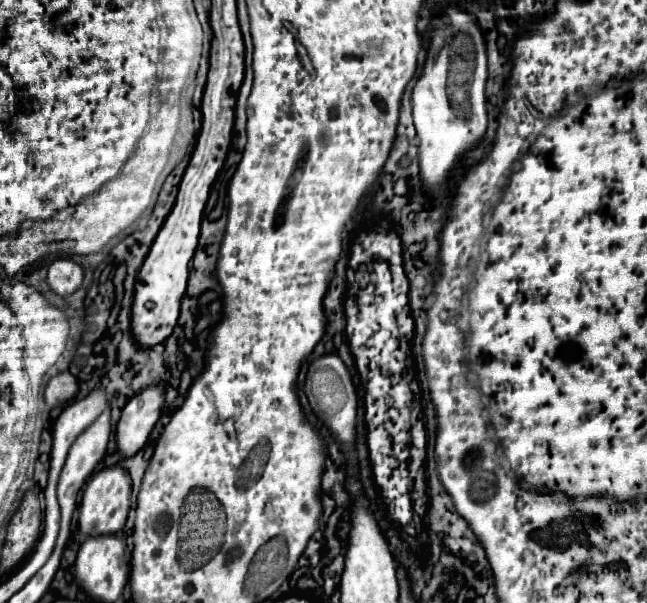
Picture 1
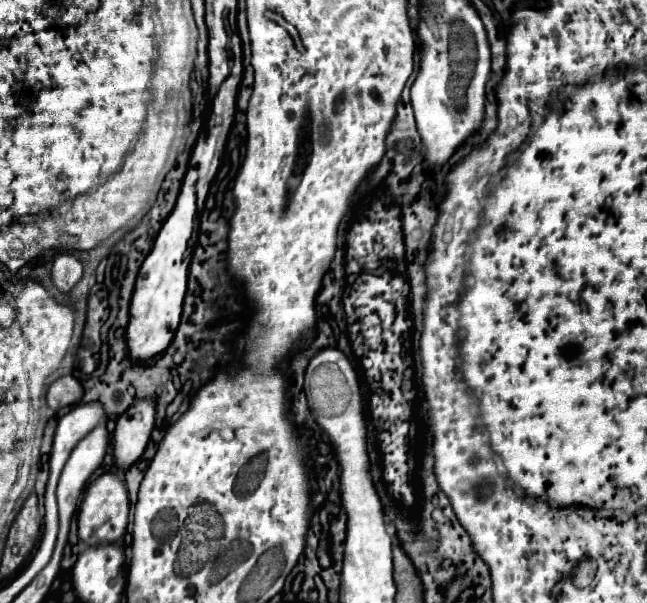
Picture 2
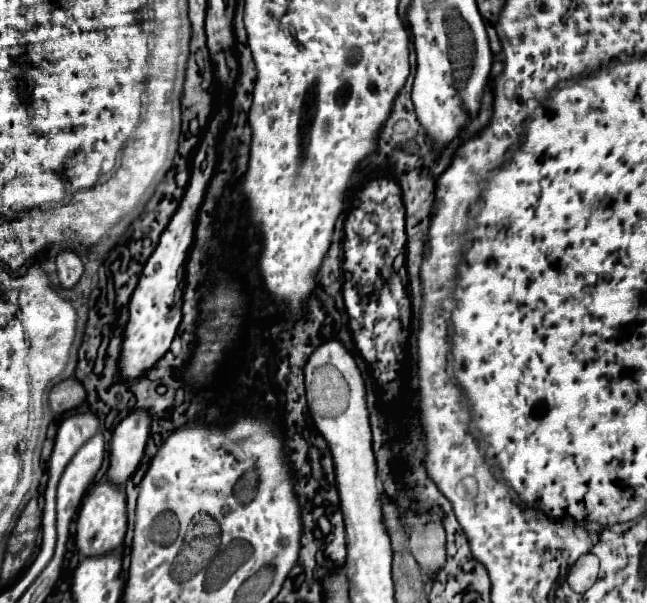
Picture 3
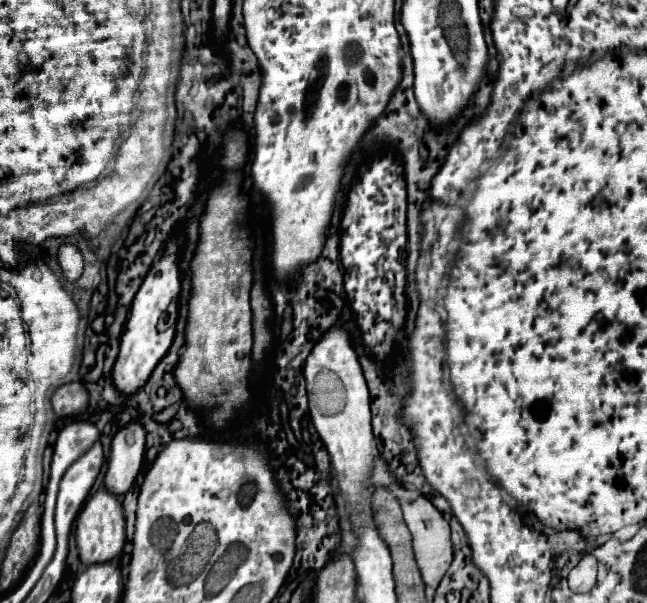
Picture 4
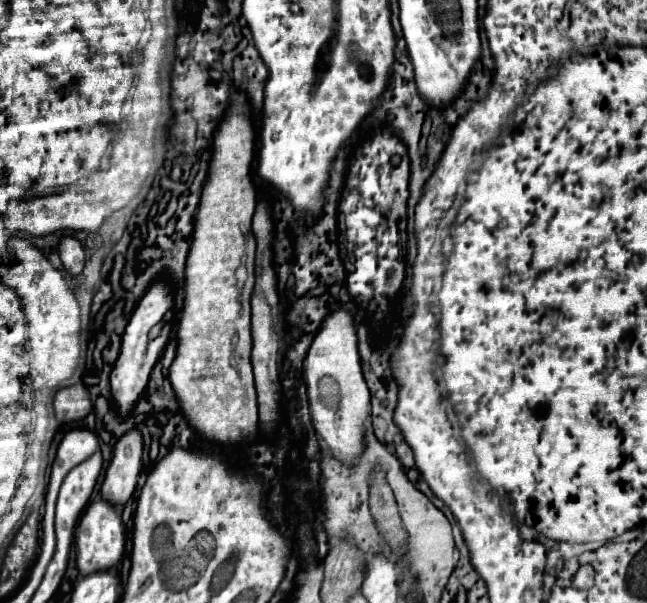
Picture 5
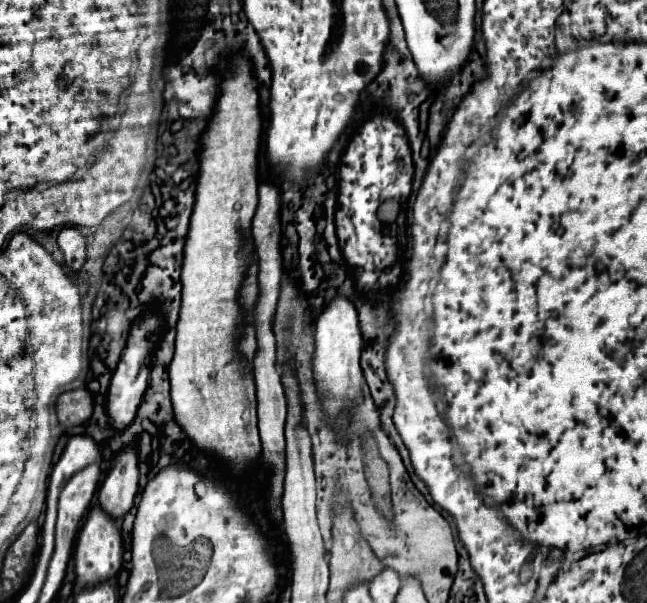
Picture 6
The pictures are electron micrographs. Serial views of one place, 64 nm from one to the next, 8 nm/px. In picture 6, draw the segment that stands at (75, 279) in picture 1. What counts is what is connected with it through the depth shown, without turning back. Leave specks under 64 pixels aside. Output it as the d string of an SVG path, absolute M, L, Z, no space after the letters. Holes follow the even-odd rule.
M64 228L58 236L58 246L64 254L66 266L72 270L80 270L86 262L86 242L82 234L74 228Z

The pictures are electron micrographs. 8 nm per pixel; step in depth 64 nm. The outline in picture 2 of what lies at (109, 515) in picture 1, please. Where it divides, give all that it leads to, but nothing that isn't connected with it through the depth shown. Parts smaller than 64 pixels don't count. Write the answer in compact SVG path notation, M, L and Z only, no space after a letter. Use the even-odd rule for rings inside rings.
M106 472L98 476L90 486L86 488L84 502L78 512L78 536L86 544L104 544L104 542L118 542L122 540L128 524L128 510L130 510L130 498L126 482L116 472Z

